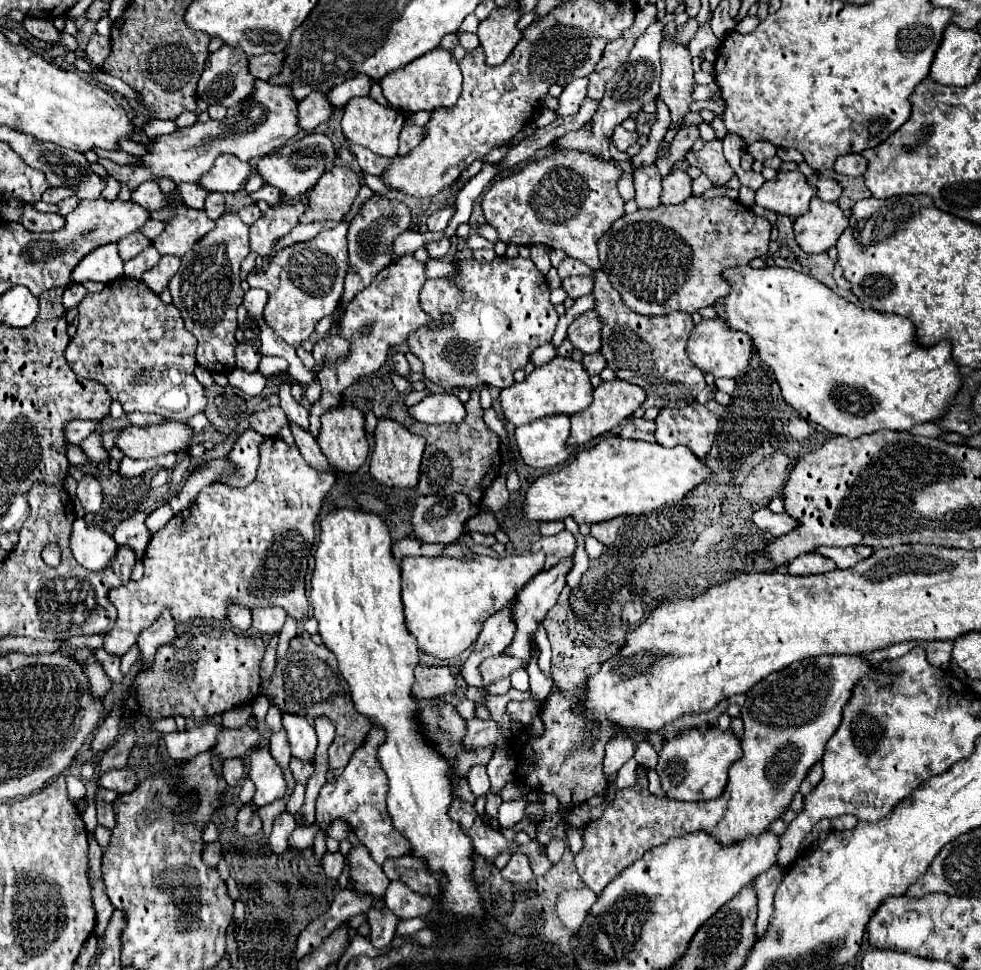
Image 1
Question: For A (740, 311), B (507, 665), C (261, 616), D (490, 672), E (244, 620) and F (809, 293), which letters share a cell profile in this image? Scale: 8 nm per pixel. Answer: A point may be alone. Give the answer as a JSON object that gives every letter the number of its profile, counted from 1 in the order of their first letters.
{"A":1,"B":2,"C":3,"D":2,"E":4,"F":1}

